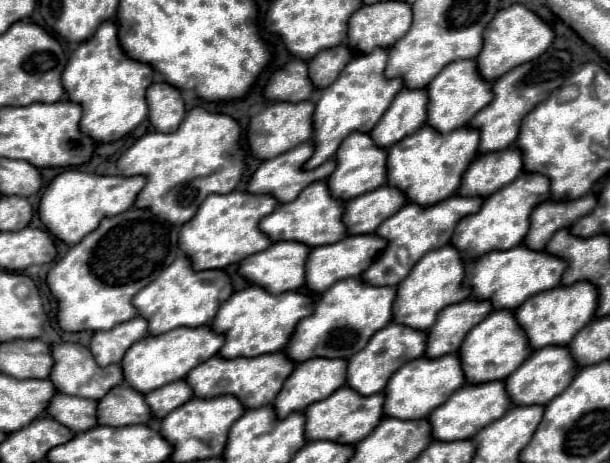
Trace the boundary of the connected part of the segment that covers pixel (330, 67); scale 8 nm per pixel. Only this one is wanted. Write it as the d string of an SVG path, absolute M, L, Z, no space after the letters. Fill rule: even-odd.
M339 45L335 49L325 49L323 53L317 53L307 63L313 87L317 91L321 91L327 85L331 85L331 81L335 81L335 77L339 77L339 73L343 71L343 67L347 65L349 59L351 59L351 51L347 45Z

